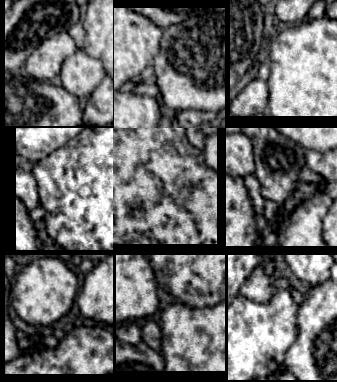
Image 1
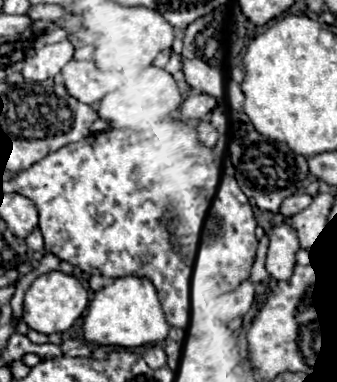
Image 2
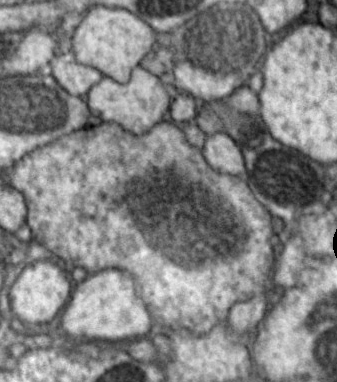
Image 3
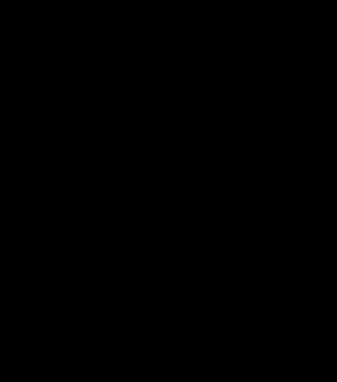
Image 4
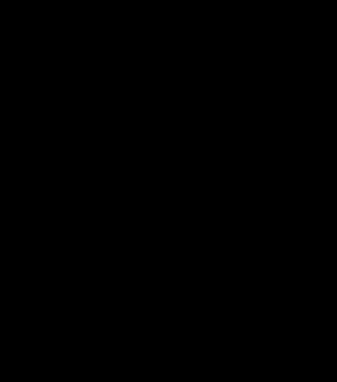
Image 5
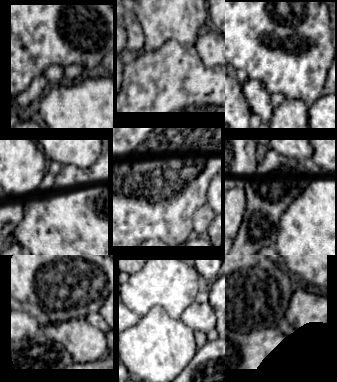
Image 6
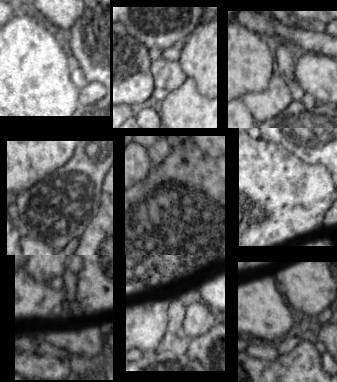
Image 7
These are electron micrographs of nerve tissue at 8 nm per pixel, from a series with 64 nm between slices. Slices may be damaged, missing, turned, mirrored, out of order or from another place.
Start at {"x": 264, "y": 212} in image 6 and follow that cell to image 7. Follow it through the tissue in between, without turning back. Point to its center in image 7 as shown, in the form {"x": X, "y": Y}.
{"x": 59, "y": 207}

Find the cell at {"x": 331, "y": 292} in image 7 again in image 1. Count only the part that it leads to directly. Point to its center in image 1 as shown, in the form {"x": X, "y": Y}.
{"x": 44, "y": 292}

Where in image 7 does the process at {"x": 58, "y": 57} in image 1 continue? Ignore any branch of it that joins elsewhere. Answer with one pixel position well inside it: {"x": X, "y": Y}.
{"x": 319, "y": 75}

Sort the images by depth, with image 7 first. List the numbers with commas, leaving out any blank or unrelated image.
7, 6, 3, 2, 1

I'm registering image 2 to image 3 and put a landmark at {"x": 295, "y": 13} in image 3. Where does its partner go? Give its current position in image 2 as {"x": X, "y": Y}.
{"x": 280, "y": 5}

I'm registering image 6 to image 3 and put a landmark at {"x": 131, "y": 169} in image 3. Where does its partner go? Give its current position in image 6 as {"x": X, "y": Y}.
{"x": 132, "y": 209}

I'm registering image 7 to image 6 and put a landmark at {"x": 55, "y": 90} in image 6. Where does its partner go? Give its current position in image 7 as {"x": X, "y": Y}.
{"x": 269, "y": 334}

